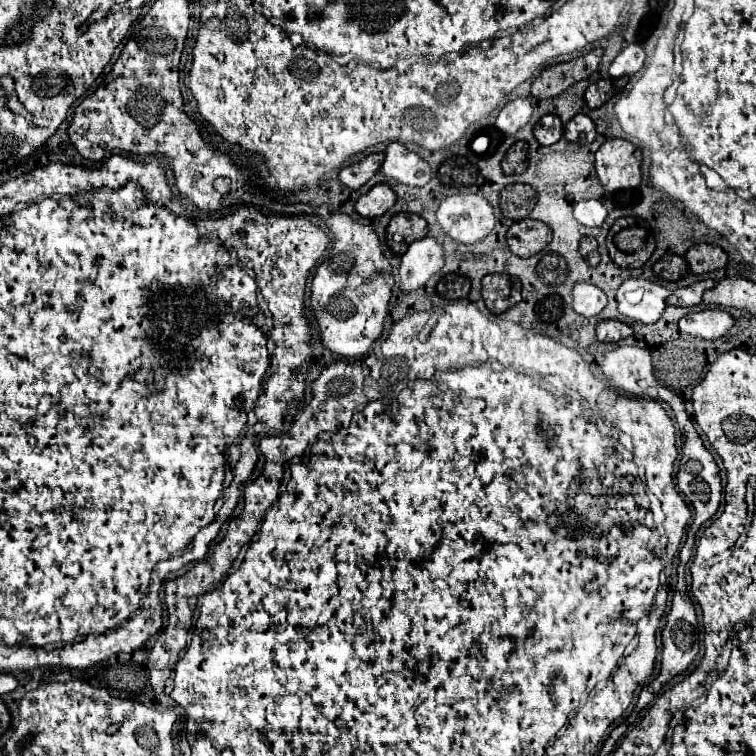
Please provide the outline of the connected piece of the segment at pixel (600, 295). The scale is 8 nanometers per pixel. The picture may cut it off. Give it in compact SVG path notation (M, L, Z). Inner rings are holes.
M578 282L572 290L572 296L574 310L582 316L598 316L608 304L608 296L598 286L588 282Z

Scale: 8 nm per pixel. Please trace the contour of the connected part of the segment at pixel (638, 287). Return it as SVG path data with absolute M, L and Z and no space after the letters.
M626 278L616 292L620 314L642 324L652 324L662 316L668 296L668 288L646 278Z

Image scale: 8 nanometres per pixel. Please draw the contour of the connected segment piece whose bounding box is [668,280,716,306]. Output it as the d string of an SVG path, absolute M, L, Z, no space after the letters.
M702 280L702 282L696 282L692 286L686 286L686 288L678 288L670 298L668 298L668 304L674 304L674 306L696 306L702 302L702 294L704 290L710 290L716 286L716 280Z

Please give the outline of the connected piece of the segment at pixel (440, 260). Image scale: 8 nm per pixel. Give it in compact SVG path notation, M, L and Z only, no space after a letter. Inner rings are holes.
M426 236L414 242L400 260L400 286L410 292L424 286L444 266L444 250L440 242Z

